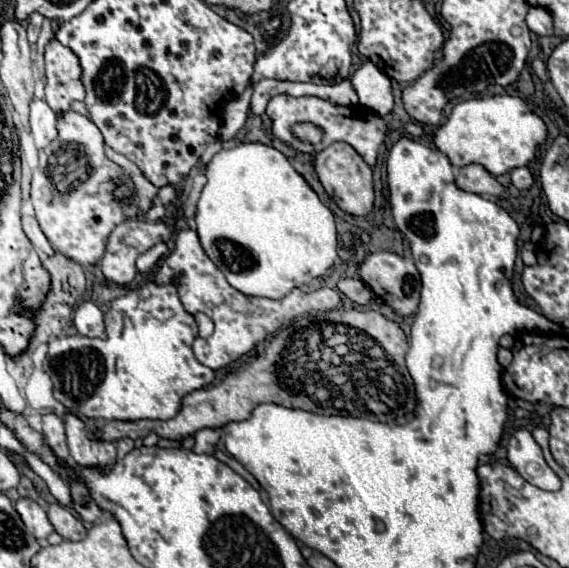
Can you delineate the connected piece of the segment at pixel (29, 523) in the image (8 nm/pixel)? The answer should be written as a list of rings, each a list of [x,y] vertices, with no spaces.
[[[20,497],[16,501],[16,511],[18,515],[22,517],[26,529],[36,537],[36,539],[42,539],[42,537],[48,537],[54,527],[50,525],[48,517],[46,517],[46,511],[36,503],[36,501],[30,501],[26,497]]]

